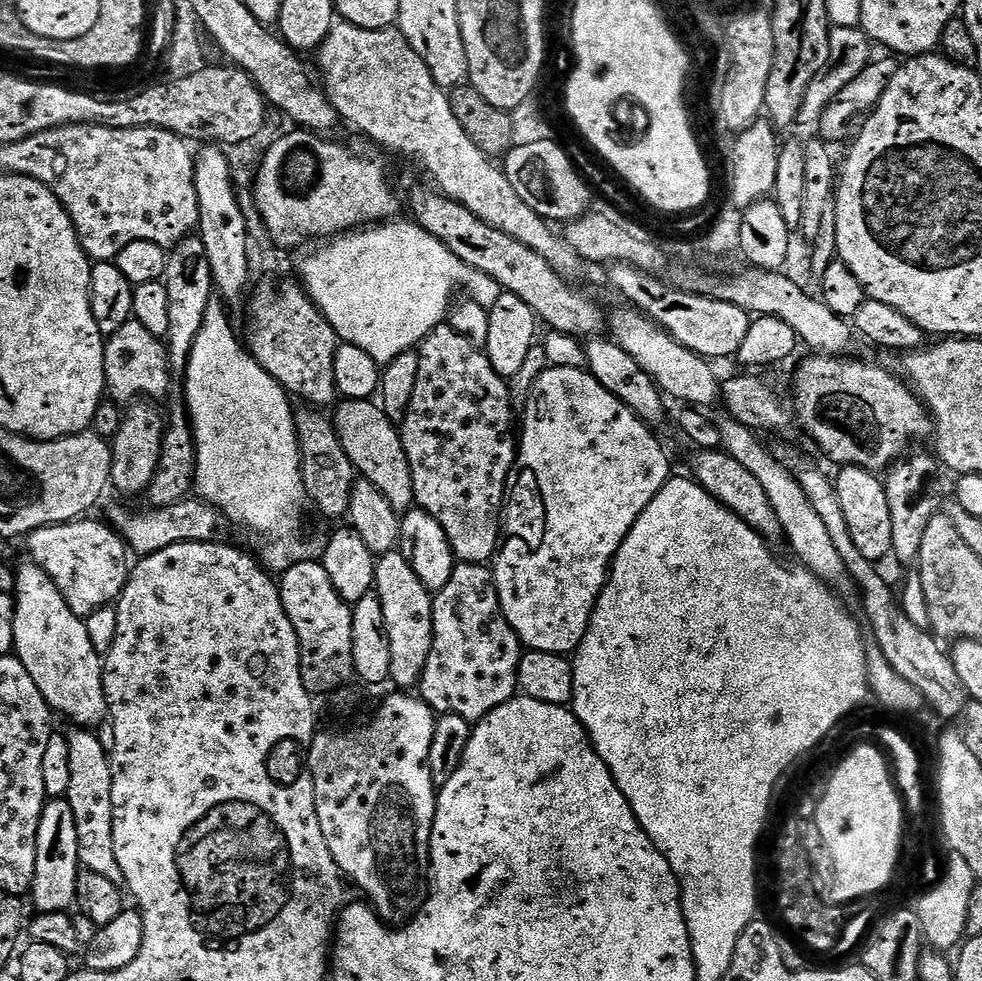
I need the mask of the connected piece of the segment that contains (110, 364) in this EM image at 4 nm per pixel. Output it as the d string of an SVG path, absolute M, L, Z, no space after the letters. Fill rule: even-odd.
M130 319L113 336L107 337L104 346L104 387L107 395L121 406L127 406L141 398L152 402L168 392L174 373L168 367L168 349L159 336L150 334L142 322Z

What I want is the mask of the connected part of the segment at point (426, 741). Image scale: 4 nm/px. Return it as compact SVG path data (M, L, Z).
M400 690L393 691L393 693L393 696L386 697L385 700L377 706L376 713L374 713L373 716L365 722L365 724L360 724L357 728L328 728L325 732L324 729L317 731L316 735L312 737L312 745L308 747L306 763L308 765L308 772L312 775L312 781L314 782L314 802L316 803L316 809L318 810L318 826L322 826L322 838L326 838L326 846L330 846L330 854L334 858L334 862L340 868L341 873L343 873L351 883L353 880L353 882L356 883L366 895L368 895L368 897L366 897L367 903L371 905L376 915L379 916L381 920L392 926L403 926L420 911L420 908L423 906L426 899L426 865L430 860L428 851L430 850L430 842L432 841L432 823L436 817L436 798L438 795L438 786L432 781L432 775L430 774L430 762L428 759L430 758L430 742L434 742L434 730L436 729L438 716L437 713L433 712L429 704L424 703L424 701L420 699L419 695L405 694Z

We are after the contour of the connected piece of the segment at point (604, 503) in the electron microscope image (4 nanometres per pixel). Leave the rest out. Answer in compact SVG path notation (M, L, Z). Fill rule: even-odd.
M549 368L534 382L534 390L528 399L528 405L522 409L524 416L524 429L518 432L518 455L514 469L514 484L520 489L516 492L516 505L513 506L512 521L507 521L506 528L512 531L512 537L501 543L494 557L494 575L496 577L496 589L500 595L500 609L504 611L505 618L516 631L521 645L538 652L559 652L561 654L575 653L579 648L582 638L588 632L588 626L592 623L592 611L596 609L596 603L605 584L608 583L610 569L625 538L632 533L632 527L638 522L638 518L644 515L646 506L663 490L664 485L670 479L668 473L668 456L664 453L662 445L656 441L656 436L649 425L644 424L633 414L621 400L614 398L598 378L594 378L591 372L584 368ZM544 516L544 532L536 523Z

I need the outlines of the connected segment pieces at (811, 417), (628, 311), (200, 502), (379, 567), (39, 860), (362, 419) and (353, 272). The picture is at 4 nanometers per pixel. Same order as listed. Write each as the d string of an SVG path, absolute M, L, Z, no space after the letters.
M847 355L809 357L796 372L790 404L798 424L836 466L869 468L880 474L909 451L912 440L924 440L927 436L929 439L933 435L932 413L890 369L872 360L848 360Z
M623 307L618 309L613 316L611 313L611 339L620 344L622 350L626 350L626 354L630 354L630 358L634 358L638 366L642 366L642 370L646 370L646 374L650 374L650 378L656 381L660 391L671 399L673 396L676 400L685 400L683 403L688 406L717 403L720 384L715 374L712 373L713 365L705 357L679 344L659 324L652 323L647 316L631 307Z
M185 498L165 508L156 508L152 512L132 512L127 516L120 512L114 521L115 527L126 537L126 543L133 553L140 552L141 557L154 554L158 550L186 542L203 544L222 544L229 539L230 521L219 508L203 498Z
M403 551L383 553L376 561L375 595L382 602L382 618L386 618L385 634L390 642L390 680L400 690L417 687L424 673L426 658L430 658L434 638L432 617L433 593L414 574L412 561Z
M52 798L45 803L36 839L36 873L30 897L37 913L68 912L76 903L78 874L82 870L78 858L78 826L74 826L74 810L67 799Z
M344 400L335 405L334 411L336 433L342 442L342 450L346 450L346 458L350 458L363 479L374 482L374 486L386 494L396 512L407 513L416 504L416 495L410 462L406 462L406 450L400 441L399 427L385 414L379 403L372 400Z
M400 218L395 222L381 222L329 239L317 247L320 248L317 252L310 253L304 265L298 268L298 272L300 270L304 275L302 284L308 296L320 307L321 314L328 319L330 326L334 326L337 337L343 343L366 350L366 354L370 354L370 358L374 358L374 362L381 366L398 358L398 354L413 351L424 343L433 330L441 327L449 319L459 288L468 291L467 299L487 309L498 302L502 291L500 284L494 282L490 274L482 274L466 266L466 262L442 246L438 238L434 238L419 224L405 220Z

